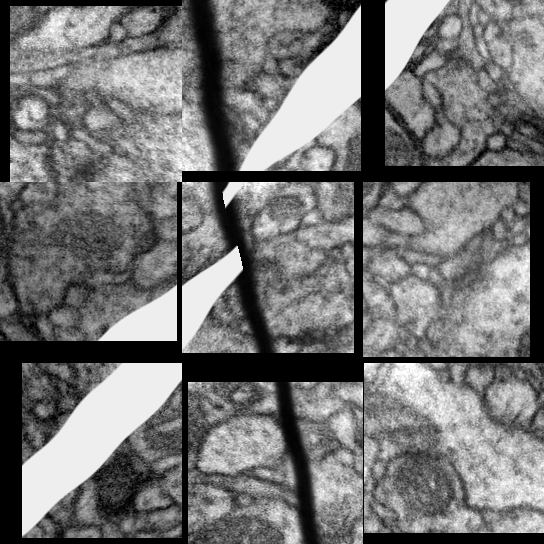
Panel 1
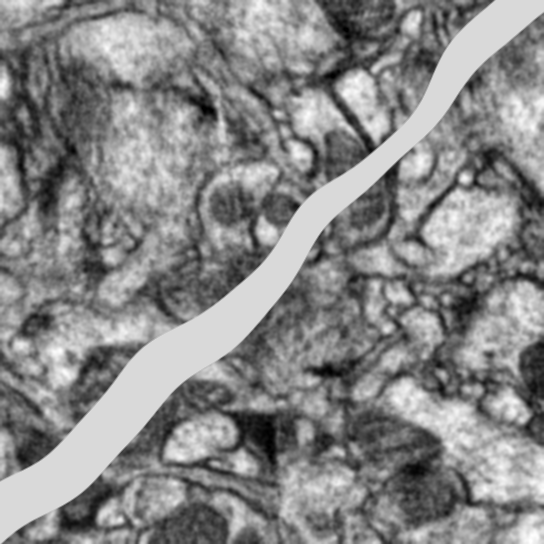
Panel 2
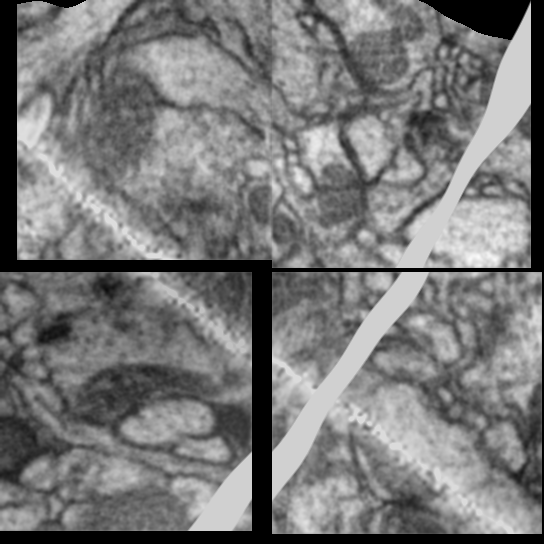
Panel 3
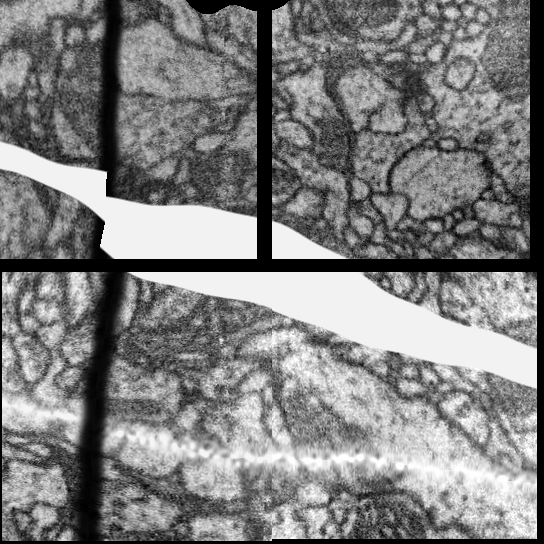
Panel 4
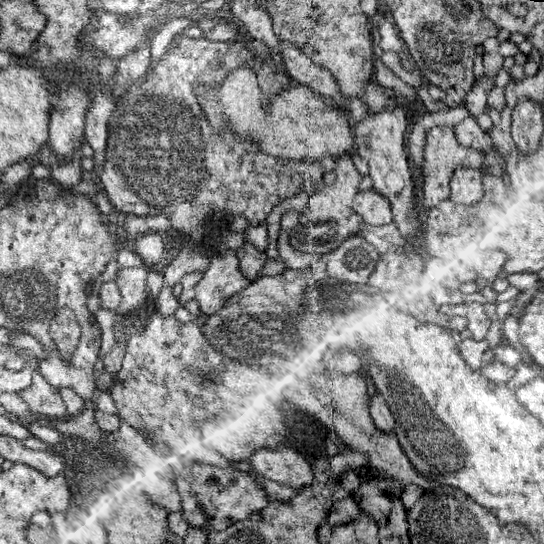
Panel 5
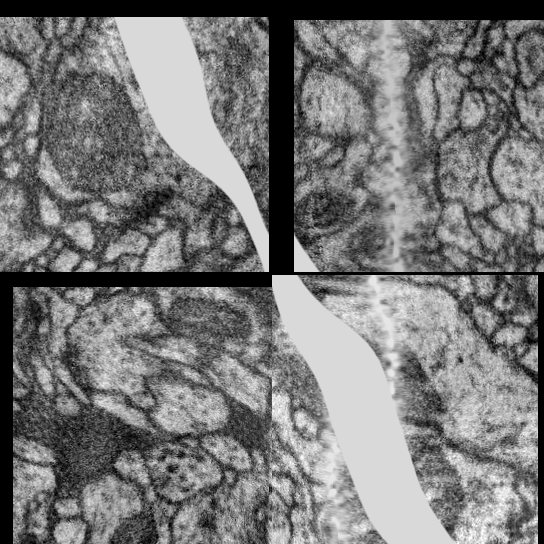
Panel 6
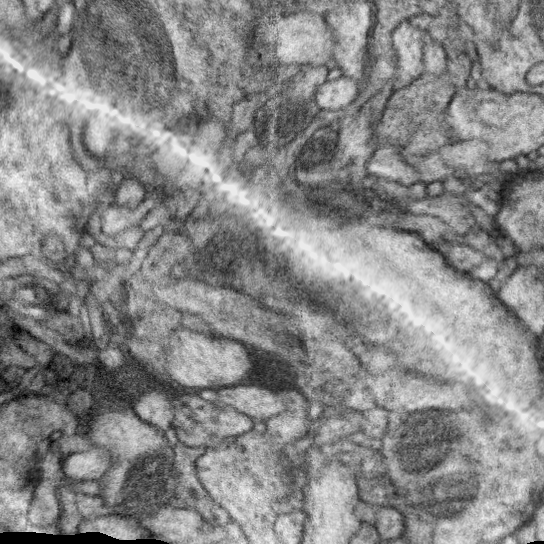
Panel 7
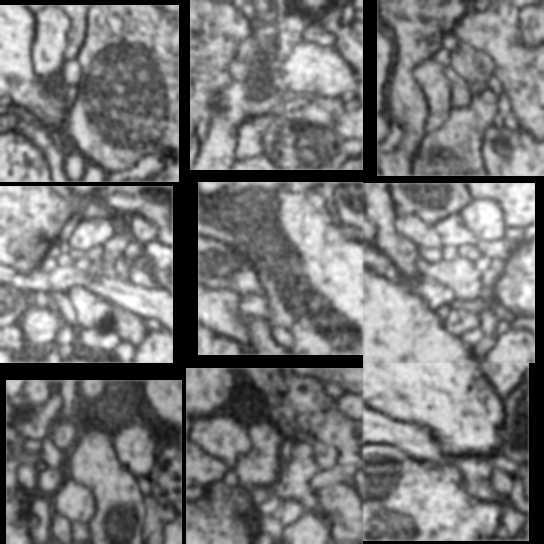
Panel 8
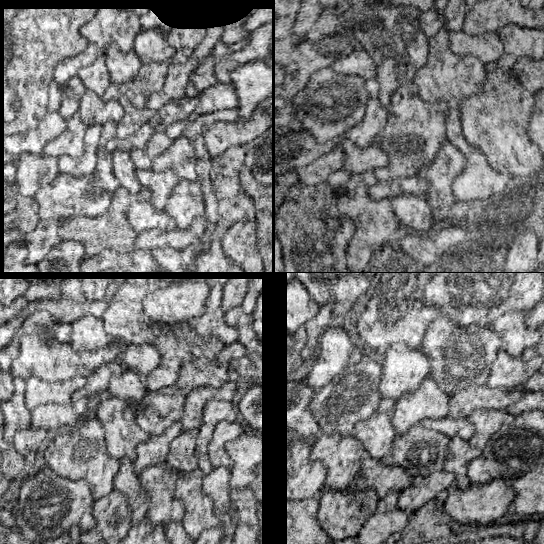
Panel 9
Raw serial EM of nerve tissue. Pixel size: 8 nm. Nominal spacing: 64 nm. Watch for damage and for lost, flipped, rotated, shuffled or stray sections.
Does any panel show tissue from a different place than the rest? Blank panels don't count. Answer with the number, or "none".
9

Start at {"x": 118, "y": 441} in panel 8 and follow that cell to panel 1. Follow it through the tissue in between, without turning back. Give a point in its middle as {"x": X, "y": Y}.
{"x": 151, "y": 500}

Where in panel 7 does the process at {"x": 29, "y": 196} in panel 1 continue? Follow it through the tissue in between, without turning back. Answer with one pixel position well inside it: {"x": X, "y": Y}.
{"x": 115, "y": 220}

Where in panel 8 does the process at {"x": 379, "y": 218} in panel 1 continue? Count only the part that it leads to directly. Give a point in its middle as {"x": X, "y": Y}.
{"x": 484, "y": 218}

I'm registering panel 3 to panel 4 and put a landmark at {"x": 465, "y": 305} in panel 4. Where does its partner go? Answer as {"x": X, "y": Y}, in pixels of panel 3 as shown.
{"x": 516, "y": 366}

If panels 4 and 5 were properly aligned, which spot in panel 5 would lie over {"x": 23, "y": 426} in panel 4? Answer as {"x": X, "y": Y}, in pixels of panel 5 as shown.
{"x": 40, "y": 419}

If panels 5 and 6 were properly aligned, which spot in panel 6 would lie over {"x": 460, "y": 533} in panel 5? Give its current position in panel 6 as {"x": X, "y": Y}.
{"x": 436, "y": 478}

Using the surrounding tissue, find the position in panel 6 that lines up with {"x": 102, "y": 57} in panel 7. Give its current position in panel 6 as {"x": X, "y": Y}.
{"x": 71, "y": 150}

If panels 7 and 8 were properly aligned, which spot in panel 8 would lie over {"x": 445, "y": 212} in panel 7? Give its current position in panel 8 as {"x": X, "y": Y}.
{"x": 452, "y": 278}

